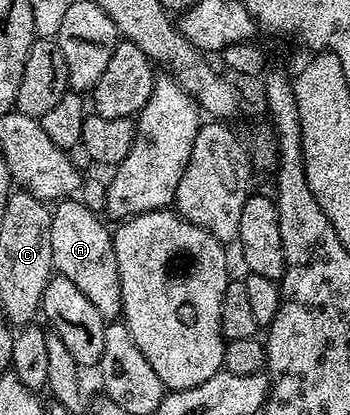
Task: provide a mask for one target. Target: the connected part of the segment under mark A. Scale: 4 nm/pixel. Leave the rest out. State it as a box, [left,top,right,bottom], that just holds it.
[50,198,122,322]

